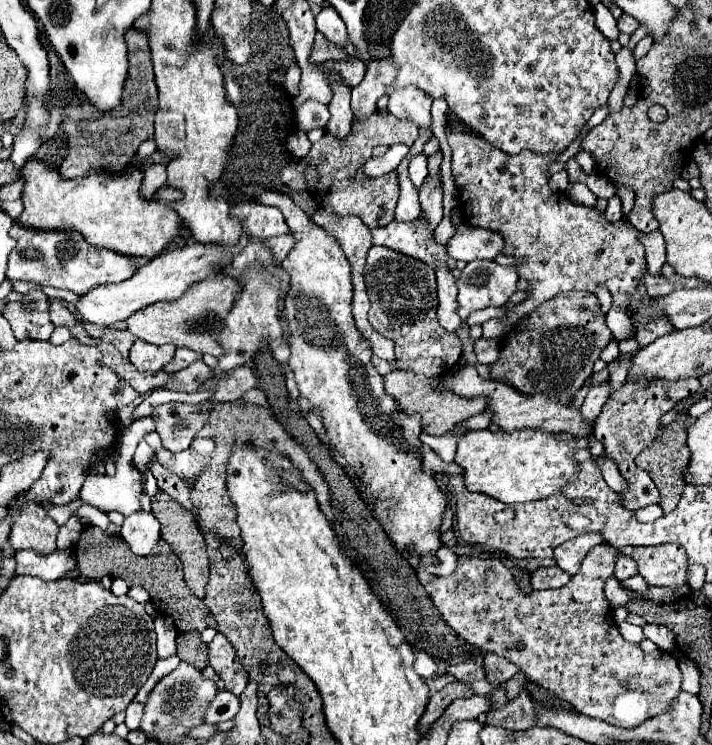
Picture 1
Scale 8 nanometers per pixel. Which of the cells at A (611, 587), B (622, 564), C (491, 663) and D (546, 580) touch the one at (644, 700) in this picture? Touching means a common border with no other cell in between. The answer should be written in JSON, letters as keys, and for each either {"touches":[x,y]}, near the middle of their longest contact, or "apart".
{"A":{"touches":[604,594]},"B":{"touches":[614,564]},"C":{"touches":[504,658]},"D":{"touches":[552,587]}}

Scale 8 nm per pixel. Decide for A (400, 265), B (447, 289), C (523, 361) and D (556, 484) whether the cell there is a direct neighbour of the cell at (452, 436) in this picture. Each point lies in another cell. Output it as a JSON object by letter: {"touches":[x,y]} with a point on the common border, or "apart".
{"A":"apart","B":"apart","C":"apart","D":{"touches":[457,444]}}

